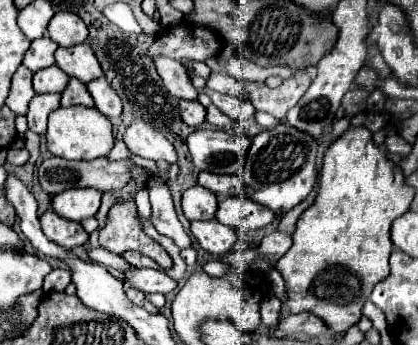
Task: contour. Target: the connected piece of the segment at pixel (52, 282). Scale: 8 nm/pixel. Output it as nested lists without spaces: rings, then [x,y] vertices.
[[[54,269],[44,281],[44,293],[50,291],[64,291],[66,285],[70,283],[70,271],[68,269]]]

